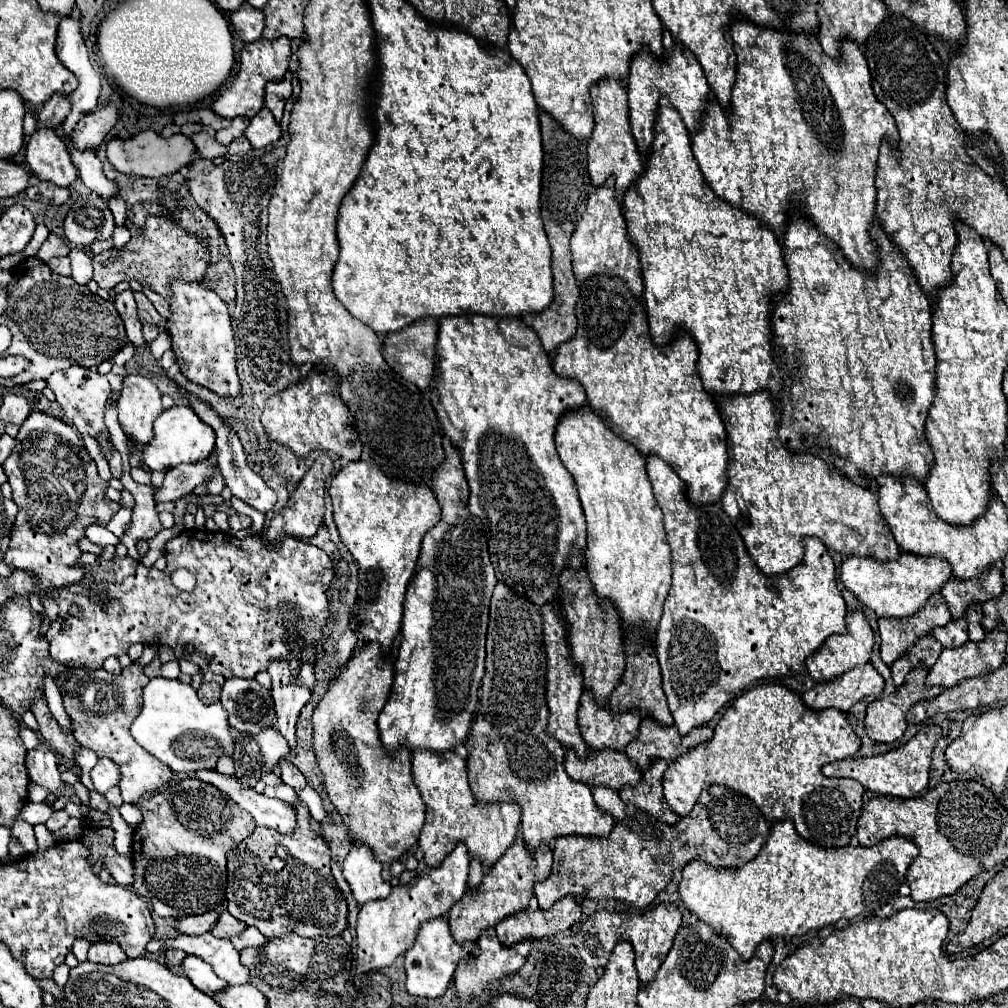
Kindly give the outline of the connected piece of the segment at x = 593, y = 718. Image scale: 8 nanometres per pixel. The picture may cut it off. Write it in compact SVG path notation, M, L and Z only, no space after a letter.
M589 690L581 696L579 706L579 728L581 736L591 750L613 748L625 750L625 746L637 738L641 714L635 710L613 714L607 704L599 704Z

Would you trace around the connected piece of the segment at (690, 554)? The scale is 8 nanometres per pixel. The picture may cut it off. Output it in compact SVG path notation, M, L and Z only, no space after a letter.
M647 456L647 474L651 478L651 484L653 484L653 492L655 492L655 498L665 514L665 532L667 532L667 542L671 546L671 552L673 552L673 582L671 582L671 590L667 594L667 600L663 604L663 616L661 616L661 622L659 622L659 628L657 628L657 634L655 634L655 652L657 652L657 658L659 658L659 664L661 664L661 674L663 674L663 690L667 694L667 702L669 702L669 710L675 718L675 726L681 730L681 734L685 736L691 728L695 726L703 726L707 724L715 712L721 708L721 706L727 706L729 702L733 702L743 690L747 690L749 686L753 686L755 682L759 680L765 680L765 678L775 678L775 676L791 676L791 674L797 674L803 670L805 666L805 658L809 654L813 654L815 650L821 648L821 644L831 636L831 634L845 634L845 616L847 616L847 610L845 610L845 600L837 588L837 578L835 578L835 564L833 564L833 558L829 554L829 550L825 548L825 544L819 540L819 538L805 538L803 546L805 546L805 556L803 560L787 570L785 574L781 576L767 576L763 574L757 564L753 562L753 558L749 556L747 548L745 548L745 542L743 538L739 536L739 532L735 530L731 518L725 514L723 506L719 502L715 504L701 504L701 506L695 506L689 502L687 498L687 488L685 488L685 482L673 472L673 468L669 468L667 462L663 462L659 456Z

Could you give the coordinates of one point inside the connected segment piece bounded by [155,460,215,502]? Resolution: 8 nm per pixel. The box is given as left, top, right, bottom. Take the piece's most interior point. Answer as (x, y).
(183, 479)

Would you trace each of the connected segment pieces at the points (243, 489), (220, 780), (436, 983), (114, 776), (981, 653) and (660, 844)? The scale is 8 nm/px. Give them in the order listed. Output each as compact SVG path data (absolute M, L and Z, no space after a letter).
M179 386L177 390L179 390L179 394L181 394L185 400L189 400L189 406L193 408L193 412L195 412L203 422L207 422L207 424L215 430L215 434L217 434L217 466L219 466L221 476L225 478L229 490L233 492L233 496L241 498L245 504L249 504L251 508L255 508L255 510L259 510L259 512L263 512L263 514L271 510L277 502L277 496L271 488L267 488L267 484L261 480L261 476L255 474L255 472L251 470L251 466L247 464L247 454L243 452L243 446L241 446L237 434L235 434L235 430L229 428L229 426L219 418L219 414L213 412L213 408L211 408L209 404L205 404L197 394L191 394L191 392L187 392L187 390L181 388L181 386Z
M215 770L195 772L191 776L199 778L199 780L205 780L209 784L217 786L221 792L229 794L243 810L247 810L255 818L257 826L275 828L277 832L283 832L283 834L295 832L297 814L287 802L277 800L277 798L261 796L255 790L245 790L245 788L241 788L241 784L237 780L233 780L233 776L223 776Z
M433 918L429 922L423 922L423 926L417 930L417 938L413 946L405 952L405 970L407 970L407 992L411 996L423 996L423 998L439 998L445 994L447 984L453 978L453 972L461 958L473 954L477 948L477 942L465 942L455 944L447 918Z
M99 758L95 768L91 770L91 780L95 784L95 790L101 794L105 794L111 786L119 784L119 778L121 778L119 766L109 758Z
M997 626L995 630L985 632L985 638L981 642L971 642L969 640L961 648L943 648L937 662L931 666L931 670L927 674L925 686L951 688L951 686L959 684L965 678L985 676L985 674L997 670L1003 662L1005 662L1005 630L1001 626Z
M713 784L707 790L703 790L691 810L691 814L683 816L677 824L665 824L657 818L635 812L633 816L627 816L625 820L617 822L609 836L559 836L553 840L553 868L549 880L535 884L535 896L539 900L539 906L551 908L555 900L559 900L565 894L573 894L577 898L615 898L621 902L631 904L637 910L647 908L655 896L671 882L673 872L681 870L689 860L701 858L709 866L723 866L723 868L735 868L749 860L753 860L761 846L765 844L769 836L769 822L761 814L761 810L743 794L729 790L727 786Z

